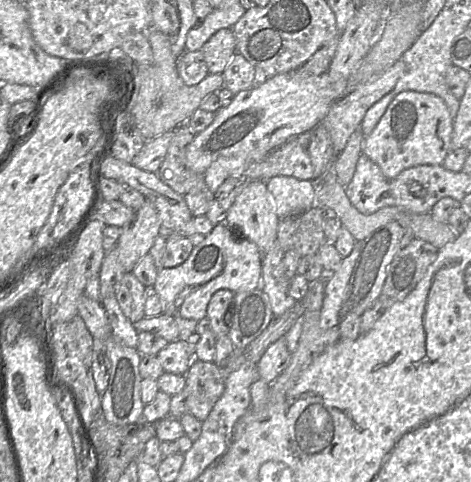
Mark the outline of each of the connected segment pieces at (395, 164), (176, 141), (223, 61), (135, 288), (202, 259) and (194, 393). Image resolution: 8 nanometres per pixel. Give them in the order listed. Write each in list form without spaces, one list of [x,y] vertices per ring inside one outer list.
[[[403,91],[388,105],[373,131],[363,139],[362,154],[392,179],[407,168],[440,165],[451,149],[454,120],[445,102],[430,93]]]
[[[184,124],[173,129],[175,133],[157,171],[158,177],[183,196],[188,193],[208,193],[203,174],[190,170],[186,165],[186,148],[195,135]]]
[[[231,28],[213,34],[200,49],[210,74],[222,74],[236,51],[236,40]]]
[[[125,272],[117,284],[116,299],[124,315],[135,323],[145,317],[144,305],[147,298],[147,289],[133,275]]]
[[[225,223],[214,225],[212,231],[205,236],[204,241],[195,245],[187,260],[173,268],[161,268],[157,272],[153,291],[160,297],[165,313],[200,321],[207,315],[208,303],[215,292],[227,289],[234,294],[261,288],[263,254],[258,246],[245,238],[237,238],[235,233]]]
[[[194,359],[185,378],[187,412],[202,422],[224,392],[224,371],[214,362]]]

